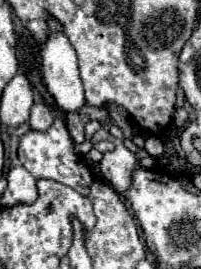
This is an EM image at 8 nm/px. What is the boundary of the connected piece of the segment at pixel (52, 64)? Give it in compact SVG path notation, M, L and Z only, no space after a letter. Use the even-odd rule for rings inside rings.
M48 16L48 38L46 38L46 42L40 44L40 56L42 56L42 76L46 80L48 92L54 96L58 108L64 112L74 112L74 110L82 108L86 104L86 100L84 100L84 88L82 88L80 72L78 72L76 52L70 44L68 36L62 30L62 24L54 16Z

